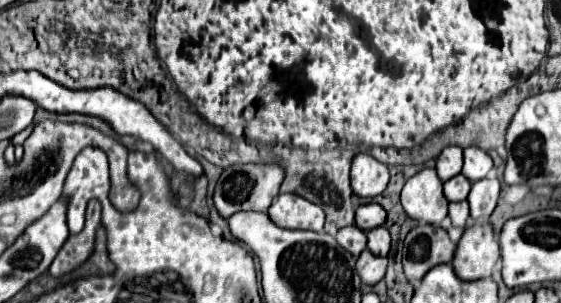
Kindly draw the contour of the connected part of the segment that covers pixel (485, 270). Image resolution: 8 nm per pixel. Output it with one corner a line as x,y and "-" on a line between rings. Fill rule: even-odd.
480,223
470,225
464,231
456,247
452,267
458,279
478,281
488,279
498,261
500,261
498,237
494,235
490,223

